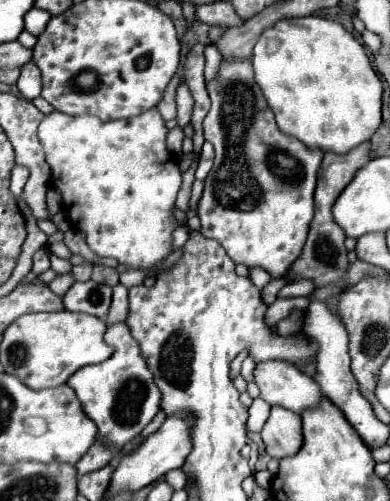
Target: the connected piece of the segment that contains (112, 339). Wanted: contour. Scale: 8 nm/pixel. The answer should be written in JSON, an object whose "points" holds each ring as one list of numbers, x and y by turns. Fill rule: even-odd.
{"points":[[125,324,109,326,105,342,115,346,115,354,101,364,83,366,67,380,67,384,75,390,83,412,97,424,95,442,105,442,117,450,123,450,123,446,137,438,141,430,153,420,159,410,161,394,139,352,139,344,133,340]]}

